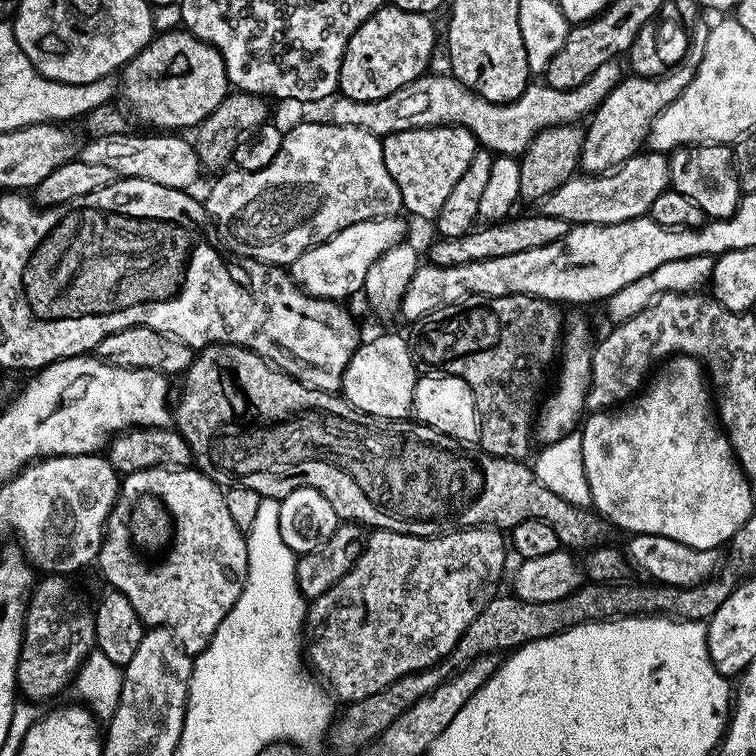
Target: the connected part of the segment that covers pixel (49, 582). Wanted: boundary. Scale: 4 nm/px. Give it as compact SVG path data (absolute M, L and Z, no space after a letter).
M48 574L35 581L24 610L24 637L16 667L19 695L28 702L41 702L56 696L76 679L76 671L96 648L94 612L76 593L69 577Z

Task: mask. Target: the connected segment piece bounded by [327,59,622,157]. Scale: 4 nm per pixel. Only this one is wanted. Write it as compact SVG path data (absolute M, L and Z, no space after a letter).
M619 59L602 62L602 66L598 66L598 70L594 70L594 74L590 74L590 78L582 82L582 86L570 90L554 90L546 82L529 83L527 90L517 100L512 100L508 104L490 102L482 98L451 74L445 76L425 74L414 82L394 90L394 94L386 94L386 98L358 102L337 95L327 107L329 106L328 112L332 115L329 116L331 123L358 126L362 130L370 130L381 138L402 130L457 124L470 130L470 134L474 134L481 149L496 156L519 157L542 130L559 124L574 124L591 117L596 107L606 98L606 94L610 94L610 90L614 90L614 86L620 84L622 79L620 64Z

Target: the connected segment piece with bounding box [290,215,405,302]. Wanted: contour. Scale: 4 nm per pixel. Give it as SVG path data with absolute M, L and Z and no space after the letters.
M399 215L382 216L379 220L358 222L354 226L346 226L338 234L334 234L326 242L306 250L297 260L290 265L292 280L304 292L317 296L323 300L347 301L347 296L352 296L361 291L366 282L366 273L370 266L378 262L386 250L405 239L404 224Z

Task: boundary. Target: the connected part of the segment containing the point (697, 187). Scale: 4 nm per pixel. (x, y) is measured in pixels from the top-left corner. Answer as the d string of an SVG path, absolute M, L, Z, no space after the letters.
M697 144L676 148L668 156L670 188L678 194L686 194L705 214L705 217L721 220L740 205L740 183L732 161L733 149L726 144Z

